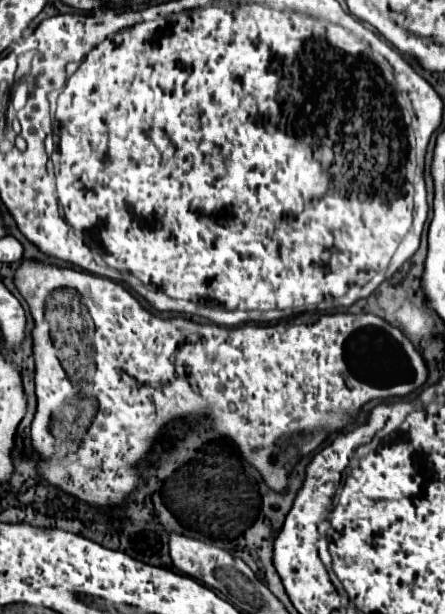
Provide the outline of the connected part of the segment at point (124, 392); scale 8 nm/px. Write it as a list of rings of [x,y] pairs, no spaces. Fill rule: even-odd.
[[[33,260],[25,261],[16,271],[16,287],[28,301],[36,321],[34,359],[38,411],[31,424],[30,437],[42,457],[42,477],[92,505],[122,503],[138,483],[134,463],[150,449],[160,427],[176,417],[198,415],[212,415],[214,427],[238,445],[242,457],[258,467],[274,491],[282,491],[292,465],[302,455],[316,451],[336,431],[342,431],[356,415],[356,409],[370,399],[406,397],[422,387],[428,377],[424,359],[408,337],[398,327],[370,313],[302,313],[274,325],[242,325],[234,329],[198,325],[184,319],[162,319],[142,309],[138,299],[112,279]],[[56,289],[74,289],[88,307],[94,321],[90,351],[62,351],[54,347],[52,327],[46,323],[46,299]],[[190,337],[200,339],[190,343]],[[174,353],[176,361],[172,363]]]

